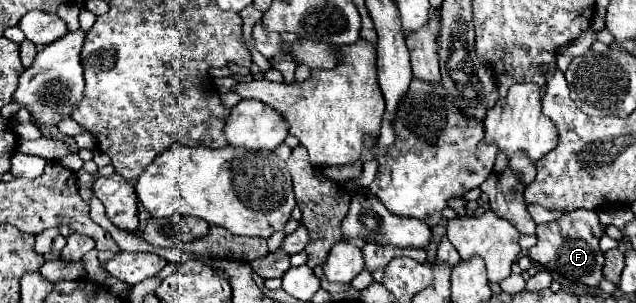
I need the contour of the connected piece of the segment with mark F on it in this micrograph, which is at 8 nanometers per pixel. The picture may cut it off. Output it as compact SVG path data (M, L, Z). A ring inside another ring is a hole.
M587 209L569 211L559 221L537 225L537 245L529 249L529 257L569 281L599 287L599 281L603 279L603 261L605 261L599 249L601 235L603 227L595 211Z

